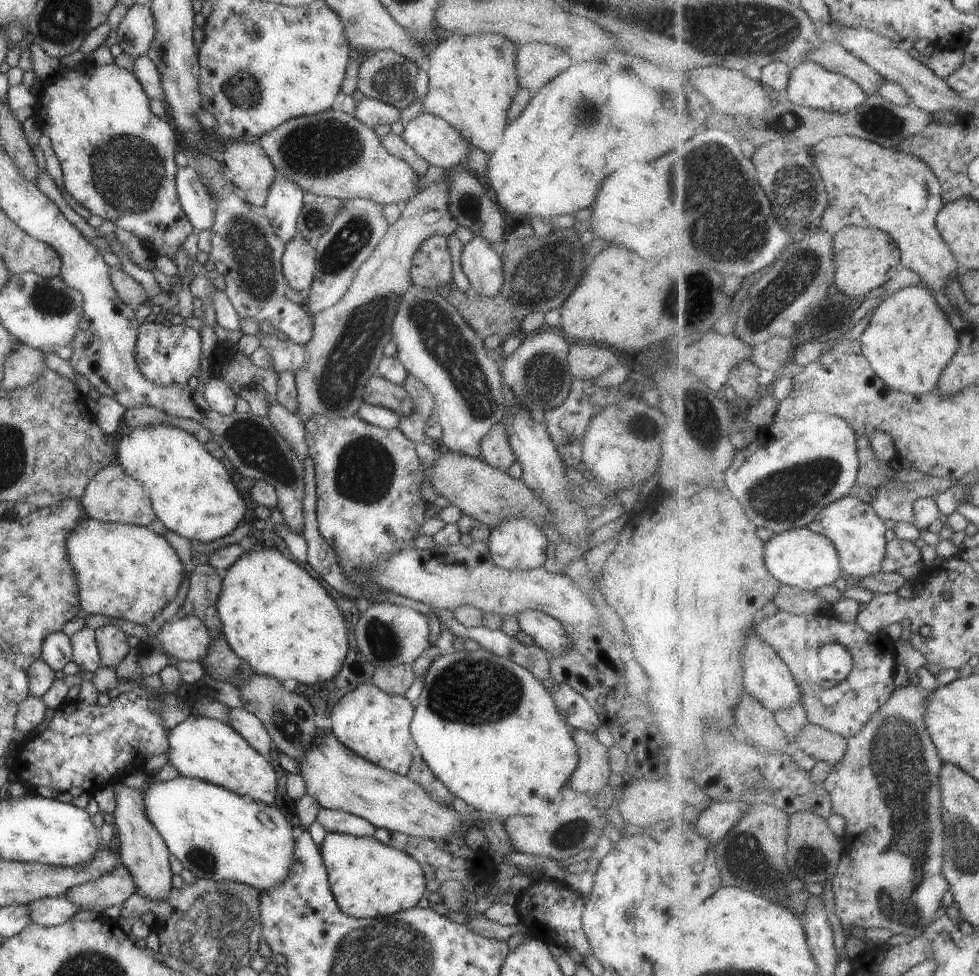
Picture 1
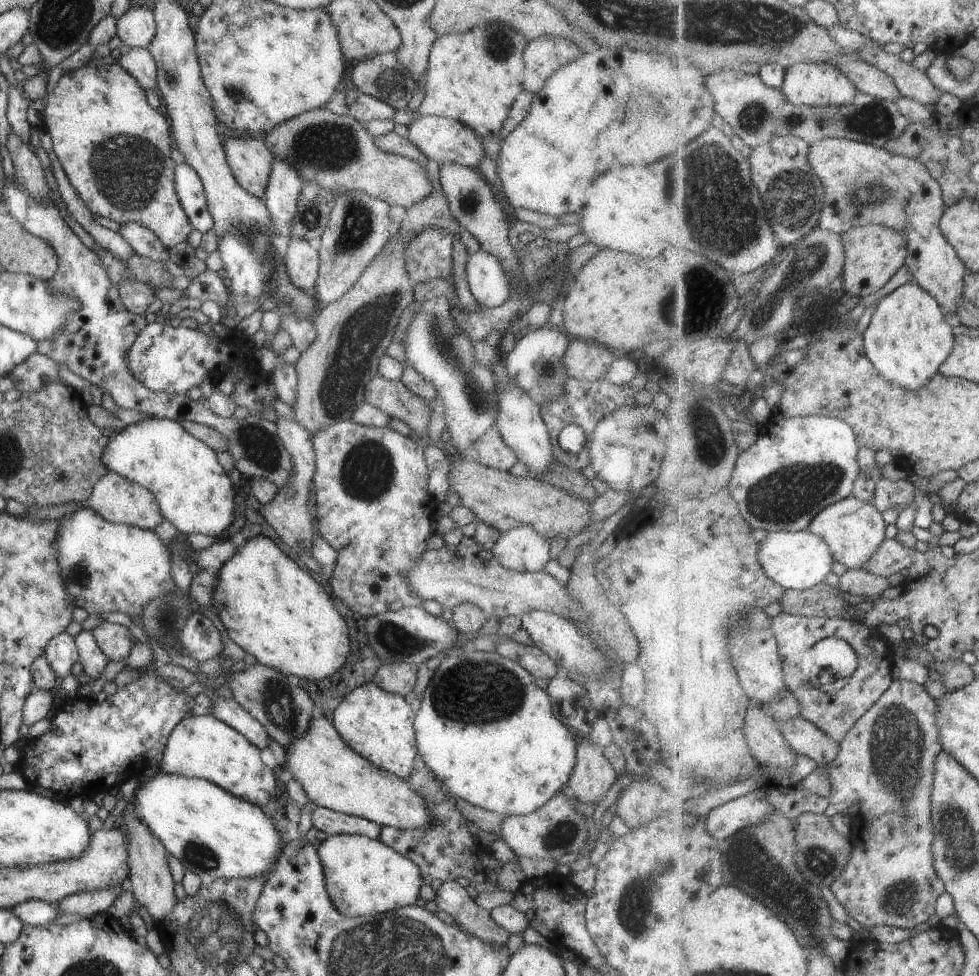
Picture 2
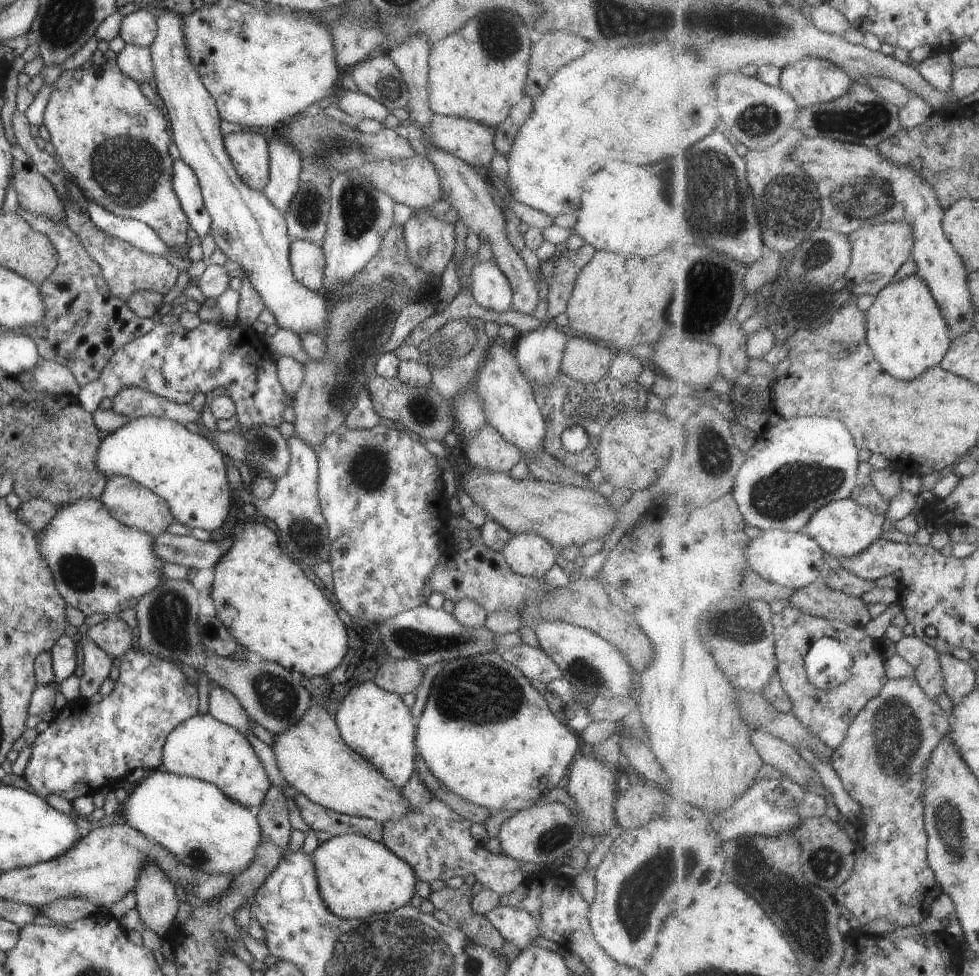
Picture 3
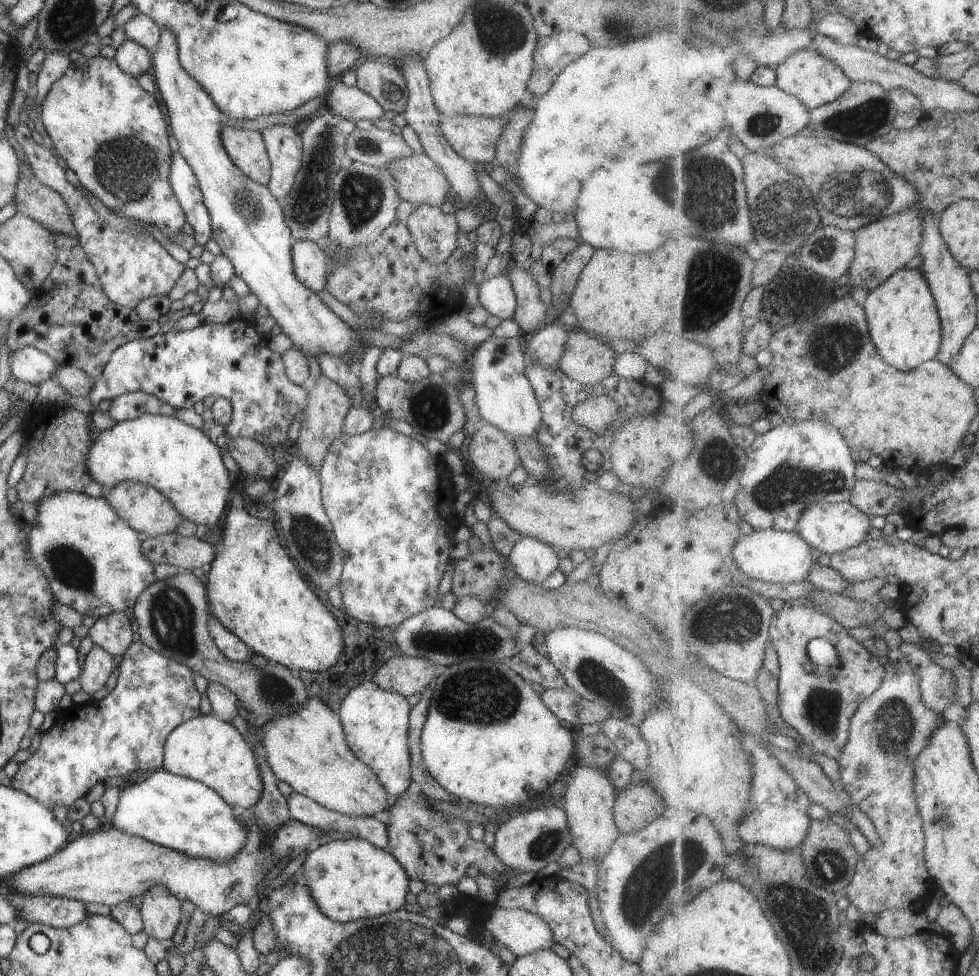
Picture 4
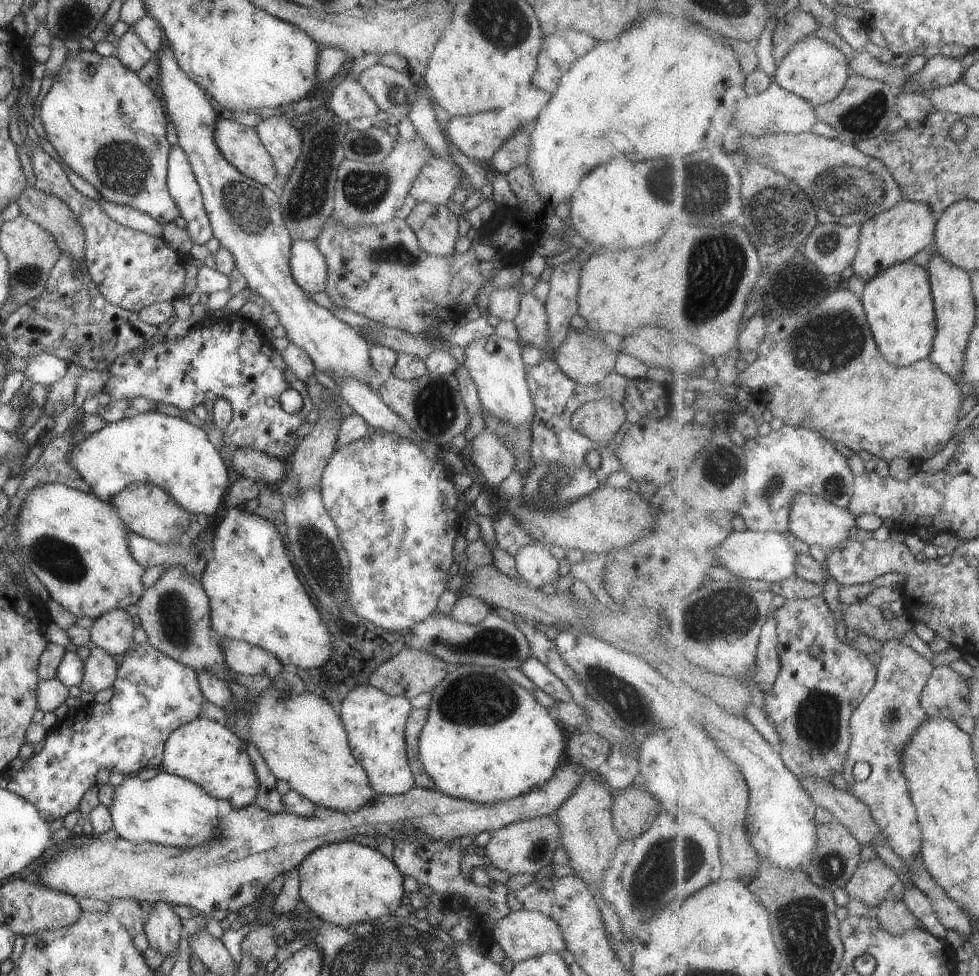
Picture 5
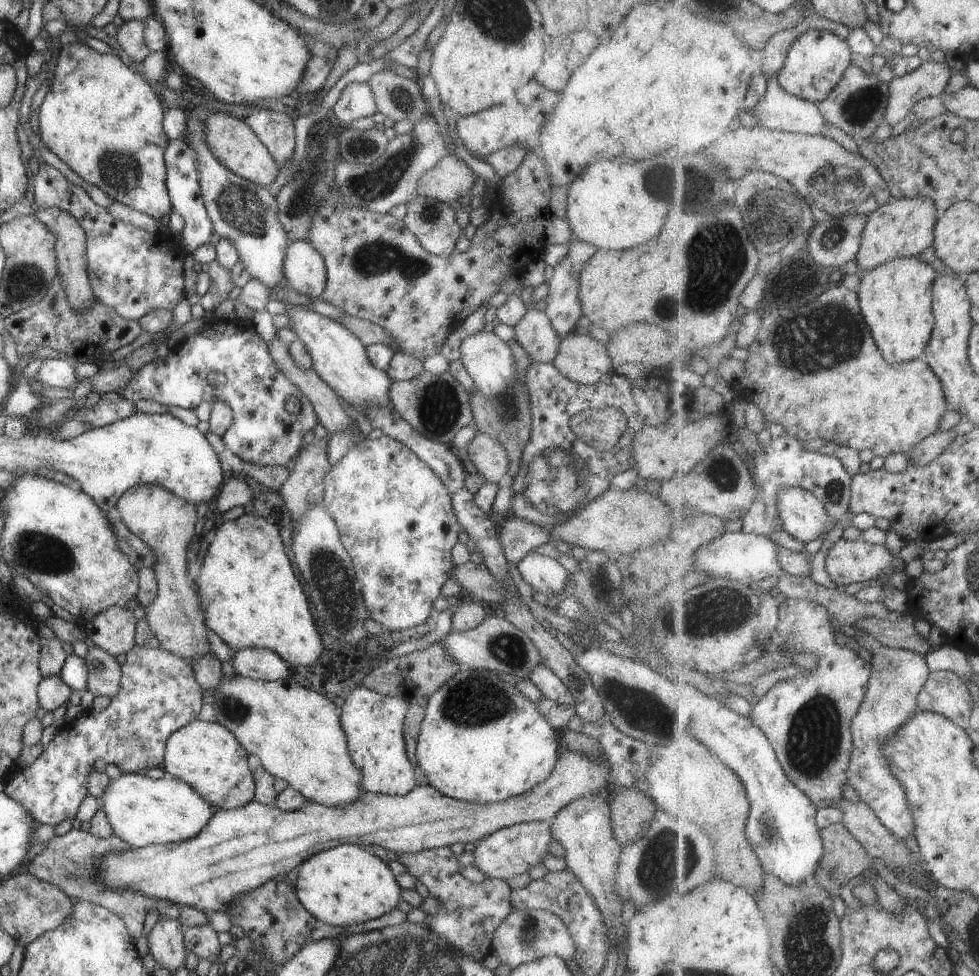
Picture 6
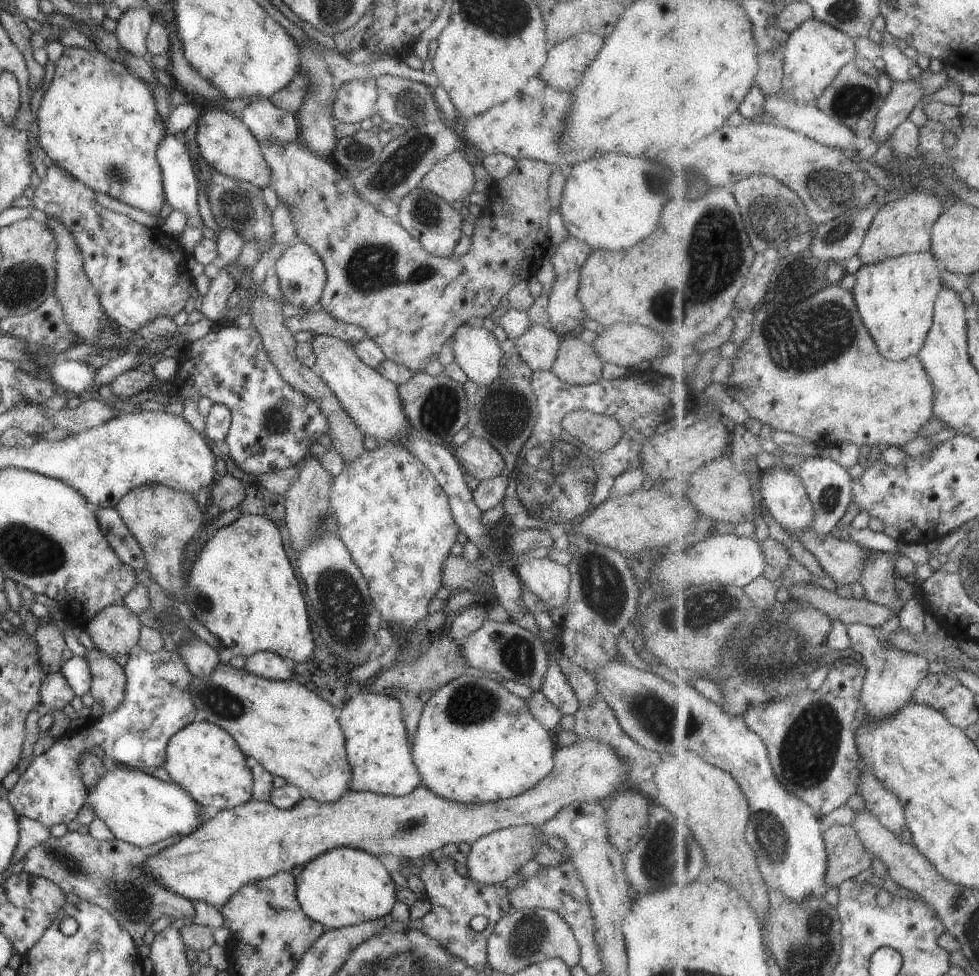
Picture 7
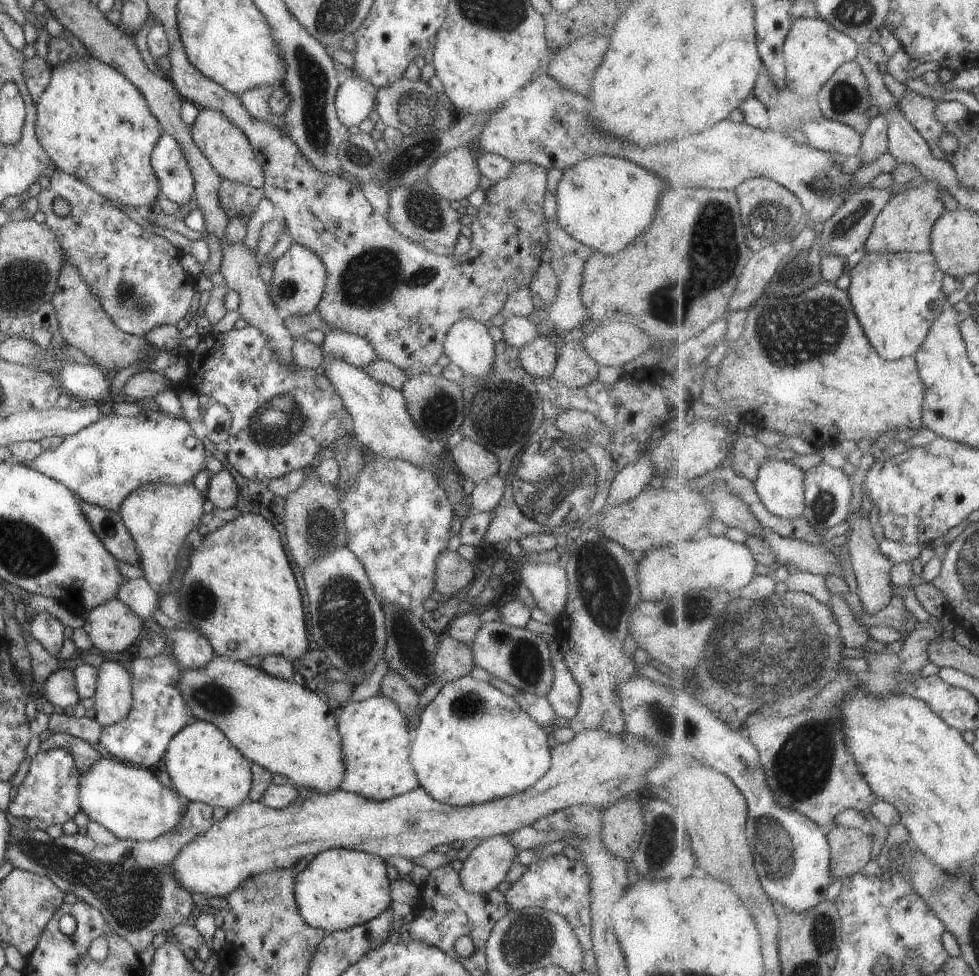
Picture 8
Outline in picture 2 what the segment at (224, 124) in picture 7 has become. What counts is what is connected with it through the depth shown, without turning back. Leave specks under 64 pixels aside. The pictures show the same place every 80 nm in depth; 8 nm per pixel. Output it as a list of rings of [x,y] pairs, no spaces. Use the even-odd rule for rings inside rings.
[[[227,135],[222,147],[224,148],[227,164],[237,184],[250,195],[262,198],[270,175],[271,161],[274,158],[264,143],[263,135]]]

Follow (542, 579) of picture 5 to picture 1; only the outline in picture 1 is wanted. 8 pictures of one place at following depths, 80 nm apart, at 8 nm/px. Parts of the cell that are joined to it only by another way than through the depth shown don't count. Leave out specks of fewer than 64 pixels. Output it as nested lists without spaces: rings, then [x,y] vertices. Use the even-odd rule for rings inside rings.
[[[509,519],[499,527],[490,529],[490,537],[485,543],[492,561],[504,569],[534,569],[541,567],[545,562],[545,548],[548,541],[541,529],[527,519]]]

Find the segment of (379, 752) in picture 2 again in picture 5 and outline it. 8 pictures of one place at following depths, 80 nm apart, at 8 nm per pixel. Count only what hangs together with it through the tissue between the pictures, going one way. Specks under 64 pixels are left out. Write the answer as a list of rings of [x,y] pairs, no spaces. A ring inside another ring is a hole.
[[[365,682],[355,686],[339,708],[339,719],[345,728],[349,751],[365,770],[371,790],[377,795],[397,796],[408,792],[414,785],[406,758],[405,724],[411,711],[409,699],[390,696]]]

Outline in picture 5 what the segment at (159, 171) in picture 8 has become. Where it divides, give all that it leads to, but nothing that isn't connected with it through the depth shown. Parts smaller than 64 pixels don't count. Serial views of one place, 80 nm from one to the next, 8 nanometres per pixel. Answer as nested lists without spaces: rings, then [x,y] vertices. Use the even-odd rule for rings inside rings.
[[[171,146],[170,148],[167,158],[166,186],[177,210],[179,210],[179,214],[181,214],[180,218],[187,224],[185,231],[187,231],[191,242],[193,245],[205,245],[212,238],[212,229],[202,204],[199,186],[191,172],[191,166],[189,166],[189,162],[187,162],[183,150],[179,146]]]

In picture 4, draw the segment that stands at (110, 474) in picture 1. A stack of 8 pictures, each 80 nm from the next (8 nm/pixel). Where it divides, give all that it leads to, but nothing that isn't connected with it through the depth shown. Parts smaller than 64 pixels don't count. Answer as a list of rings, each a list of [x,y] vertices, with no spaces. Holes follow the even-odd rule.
[[[121,481],[113,485],[102,497],[130,529],[143,536],[158,537],[173,533],[182,521],[181,515],[165,495],[156,488],[140,482]]]

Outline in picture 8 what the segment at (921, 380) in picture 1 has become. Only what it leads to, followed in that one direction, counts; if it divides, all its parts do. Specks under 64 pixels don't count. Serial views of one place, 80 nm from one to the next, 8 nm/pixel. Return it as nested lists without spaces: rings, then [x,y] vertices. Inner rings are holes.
[[[866,253],[849,275],[852,281],[847,292],[852,297],[853,308],[856,309],[861,326],[865,328],[869,342],[875,346],[880,356],[887,361],[915,357],[924,347],[929,332],[932,332],[933,324],[941,316],[941,308],[948,295],[943,288],[943,278],[946,275],[937,265],[936,257],[932,253]]]

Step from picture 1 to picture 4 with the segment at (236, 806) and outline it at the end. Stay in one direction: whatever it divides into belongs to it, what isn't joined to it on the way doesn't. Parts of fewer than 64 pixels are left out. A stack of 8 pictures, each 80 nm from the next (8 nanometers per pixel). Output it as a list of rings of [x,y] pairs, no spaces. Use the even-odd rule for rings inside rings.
[[[162,768],[141,782],[127,781],[118,794],[111,826],[150,843],[213,862],[232,859],[244,847],[248,835],[239,810],[230,807],[212,788]]]

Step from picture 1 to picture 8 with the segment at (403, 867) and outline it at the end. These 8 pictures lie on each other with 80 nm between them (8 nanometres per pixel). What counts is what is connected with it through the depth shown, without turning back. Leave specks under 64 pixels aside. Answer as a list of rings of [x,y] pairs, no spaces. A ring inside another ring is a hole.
[[[331,848],[318,853],[294,878],[294,898],[301,919],[329,933],[374,918],[393,905],[385,866],[383,859],[362,851]]]

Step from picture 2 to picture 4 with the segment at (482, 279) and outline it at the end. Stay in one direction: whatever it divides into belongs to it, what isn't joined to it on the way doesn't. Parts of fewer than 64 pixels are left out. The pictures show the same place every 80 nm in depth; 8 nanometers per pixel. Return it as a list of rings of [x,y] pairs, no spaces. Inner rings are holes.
[[[501,274],[483,280],[478,289],[480,306],[486,310],[488,315],[497,316],[499,320],[511,319],[516,298],[510,280]]]

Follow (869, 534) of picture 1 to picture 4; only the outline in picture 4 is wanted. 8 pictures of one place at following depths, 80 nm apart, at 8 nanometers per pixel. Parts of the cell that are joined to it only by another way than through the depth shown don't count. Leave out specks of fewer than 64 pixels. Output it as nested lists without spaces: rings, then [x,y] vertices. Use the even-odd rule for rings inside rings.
[[[819,502],[804,510],[797,534],[801,535],[813,548],[825,554],[835,554],[849,550],[863,543],[869,532],[869,518],[853,503]]]

